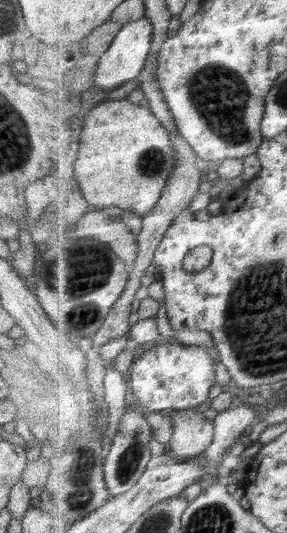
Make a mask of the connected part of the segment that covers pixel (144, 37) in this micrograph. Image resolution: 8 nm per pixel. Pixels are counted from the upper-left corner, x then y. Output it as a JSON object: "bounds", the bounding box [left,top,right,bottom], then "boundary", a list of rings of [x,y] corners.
{"bounds":[96,16,156,93],"boundary":[[[146,16],[137,22],[125,24],[123,30],[115,38],[113,45],[102,55],[99,70],[97,70],[96,85],[108,93],[122,87],[125,83],[138,79],[143,73],[152,54],[156,27],[154,22]]]}

